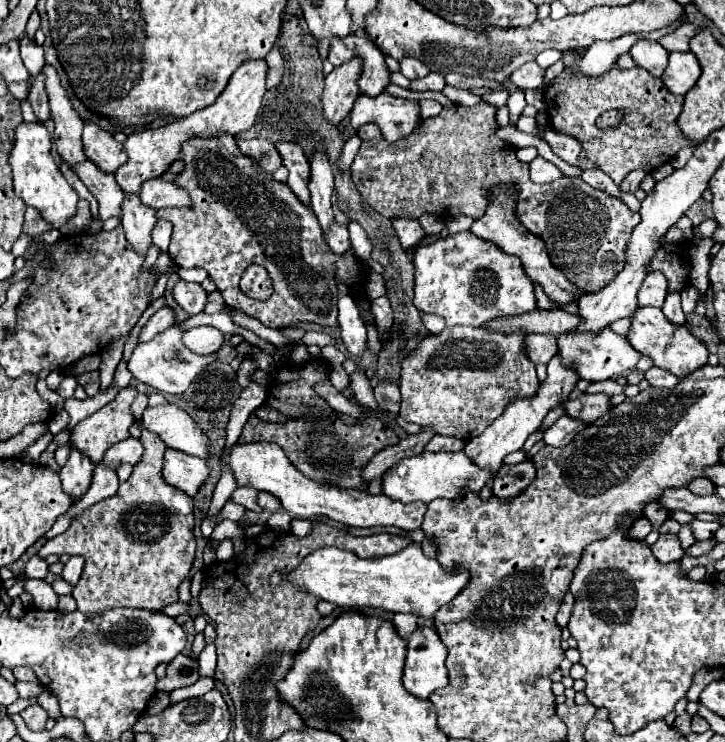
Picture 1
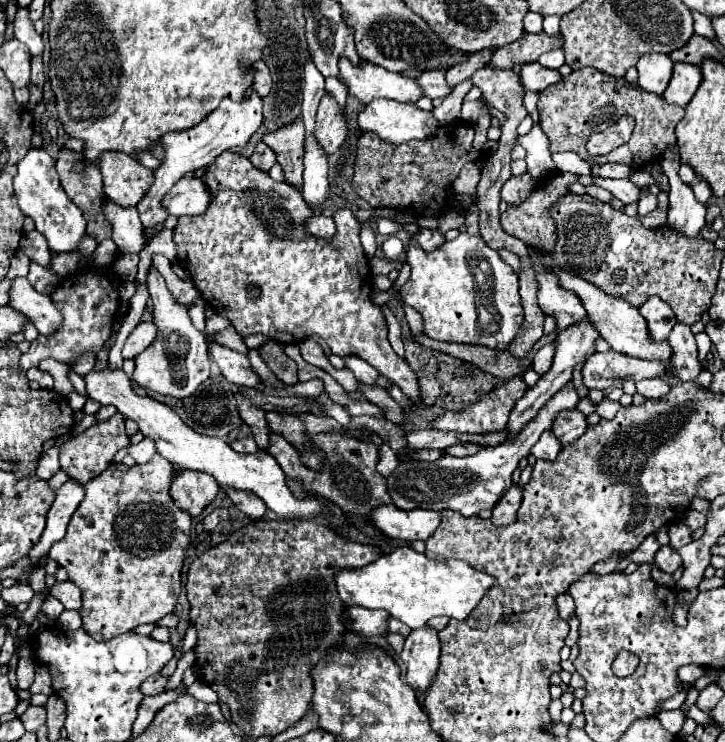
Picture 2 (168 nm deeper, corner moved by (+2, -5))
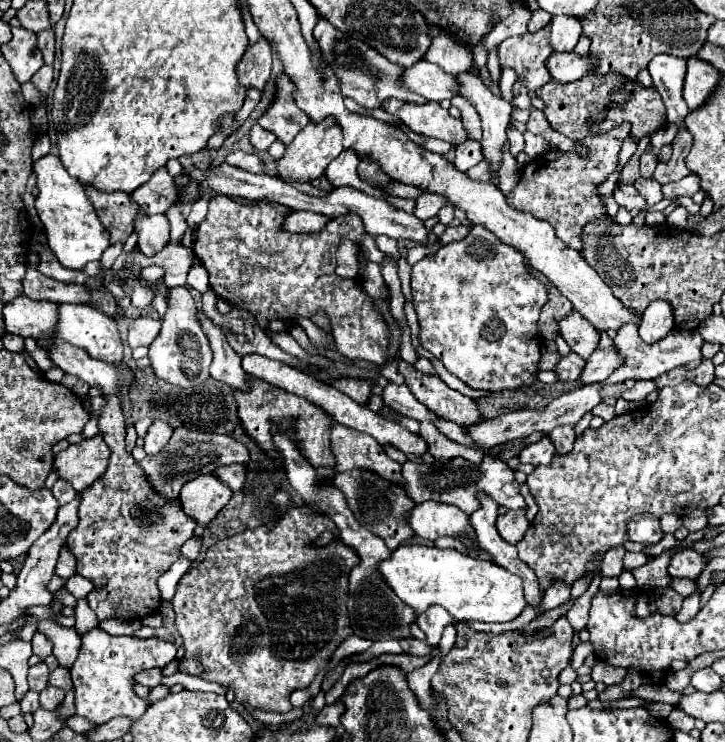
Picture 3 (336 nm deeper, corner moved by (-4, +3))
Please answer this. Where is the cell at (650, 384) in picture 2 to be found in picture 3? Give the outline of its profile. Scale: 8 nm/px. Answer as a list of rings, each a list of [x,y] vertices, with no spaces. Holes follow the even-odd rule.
[[[643,380],[643,382],[635,382],[635,386],[629,388],[629,390],[625,390],[621,396],[625,400],[645,400],[645,396],[649,392],[655,392],[655,390],[657,390],[655,380]]]

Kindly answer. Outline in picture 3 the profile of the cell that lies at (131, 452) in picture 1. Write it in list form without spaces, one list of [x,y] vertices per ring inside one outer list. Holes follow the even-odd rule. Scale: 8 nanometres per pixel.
[[[155,420],[149,430],[147,430],[147,436],[145,436],[145,452],[147,454],[159,454],[159,450],[163,450],[163,446],[169,442],[173,434],[173,428],[163,422],[163,420]]]

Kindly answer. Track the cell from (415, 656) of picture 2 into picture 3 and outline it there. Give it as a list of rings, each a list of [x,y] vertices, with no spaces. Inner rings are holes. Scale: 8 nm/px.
[[[431,606],[431,610],[423,612],[417,616],[417,624],[419,628],[425,632],[425,640],[435,648],[441,640],[441,634],[443,634],[443,628],[447,624],[451,624],[453,618],[447,614],[447,610],[439,608],[439,606]]]

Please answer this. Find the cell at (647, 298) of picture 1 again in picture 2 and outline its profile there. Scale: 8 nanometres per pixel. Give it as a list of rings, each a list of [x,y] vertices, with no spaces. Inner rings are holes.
[[[657,296],[649,298],[639,310],[641,310],[641,316],[647,320],[649,338],[653,338],[655,342],[665,340],[677,322],[673,310],[669,310],[669,306]]]

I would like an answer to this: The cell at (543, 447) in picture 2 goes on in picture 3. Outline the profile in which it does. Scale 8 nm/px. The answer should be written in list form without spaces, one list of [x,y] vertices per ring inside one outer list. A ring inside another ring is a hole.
[[[543,436],[539,442],[525,446],[525,448],[521,450],[521,454],[519,454],[519,460],[521,460],[523,464],[529,462],[529,464],[539,466],[539,464],[551,462],[553,456],[555,456],[555,446],[553,446],[553,442],[549,440],[549,436]]]

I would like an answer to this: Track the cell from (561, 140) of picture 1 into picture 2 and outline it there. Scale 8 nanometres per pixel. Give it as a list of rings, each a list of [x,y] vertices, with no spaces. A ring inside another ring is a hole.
[[[593,176],[593,180],[595,180],[595,186],[609,190],[623,204],[637,204],[639,202],[641,190],[631,180],[603,180],[603,178],[595,178],[595,176]]]

